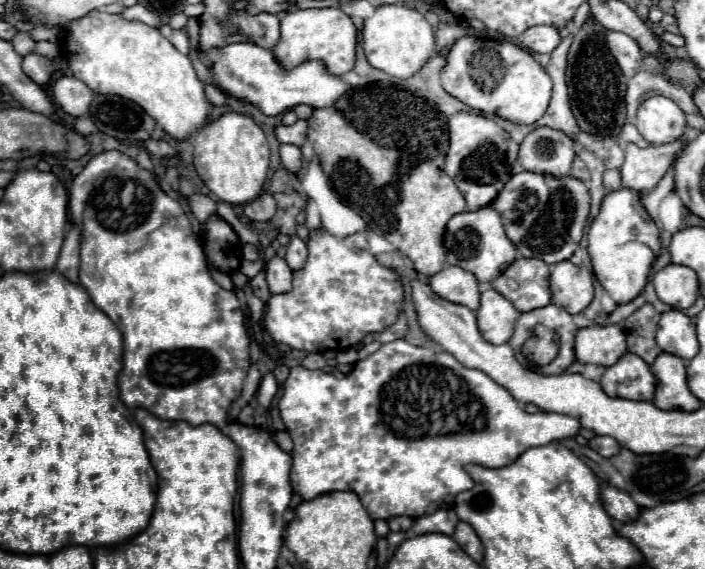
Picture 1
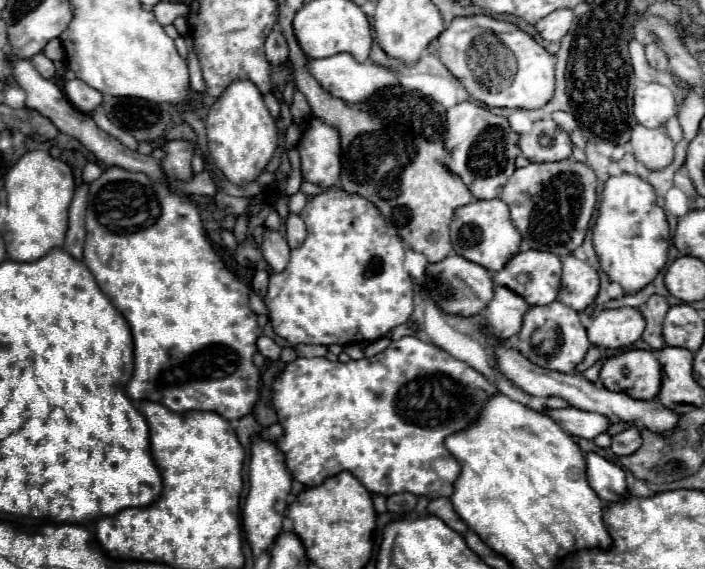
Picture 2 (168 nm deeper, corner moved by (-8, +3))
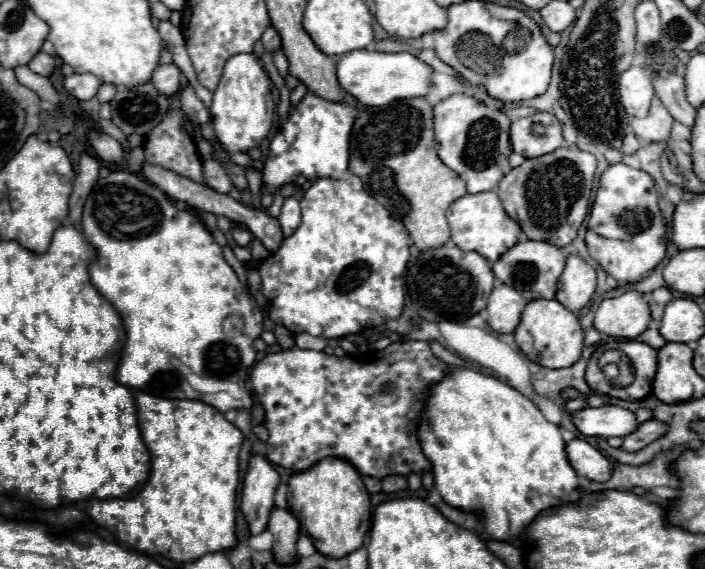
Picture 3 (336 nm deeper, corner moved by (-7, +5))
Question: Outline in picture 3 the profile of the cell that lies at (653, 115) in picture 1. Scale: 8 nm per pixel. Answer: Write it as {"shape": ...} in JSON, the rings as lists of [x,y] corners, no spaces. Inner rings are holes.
{"shape":[[[631,66],[619,78],[619,100],[629,116],[647,116],[649,104],[655,96],[655,88],[645,68]]]}

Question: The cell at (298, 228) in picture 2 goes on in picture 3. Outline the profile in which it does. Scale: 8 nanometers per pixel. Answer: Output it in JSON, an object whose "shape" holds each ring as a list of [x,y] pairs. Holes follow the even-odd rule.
{"shape":[[[293,196],[287,198],[285,204],[283,204],[279,224],[281,224],[285,236],[291,236],[299,228],[299,224],[301,224],[301,208],[299,208],[299,202]]]}

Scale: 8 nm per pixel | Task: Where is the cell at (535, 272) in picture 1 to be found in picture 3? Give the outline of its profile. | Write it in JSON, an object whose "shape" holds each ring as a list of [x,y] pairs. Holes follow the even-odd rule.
{"shape":[[[523,240],[517,242],[511,250],[507,250],[495,264],[493,274],[507,286],[515,288],[525,296],[525,300],[537,300],[537,298],[555,298],[557,280],[565,266],[565,252],[553,244],[547,242],[535,242],[535,240]]]}

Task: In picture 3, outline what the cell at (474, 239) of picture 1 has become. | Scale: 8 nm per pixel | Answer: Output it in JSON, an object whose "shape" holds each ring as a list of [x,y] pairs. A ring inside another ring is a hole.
{"shape":[[[479,192],[479,194],[465,194],[463,198],[455,200],[447,210],[447,222],[451,228],[451,240],[463,250],[463,252],[477,252],[483,258],[487,258],[491,264],[501,256],[501,252],[507,252],[517,244],[521,236],[521,228],[515,220],[507,216],[503,210],[503,204],[495,192]]]}

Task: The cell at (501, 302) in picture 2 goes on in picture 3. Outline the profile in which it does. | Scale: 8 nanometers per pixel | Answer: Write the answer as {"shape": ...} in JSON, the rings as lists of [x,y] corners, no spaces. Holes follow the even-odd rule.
{"shape":[[[497,284],[495,290],[489,296],[487,304],[487,322],[493,332],[507,334],[513,332],[521,320],[521,312],[525,308],[527,300],[507,284]]]}

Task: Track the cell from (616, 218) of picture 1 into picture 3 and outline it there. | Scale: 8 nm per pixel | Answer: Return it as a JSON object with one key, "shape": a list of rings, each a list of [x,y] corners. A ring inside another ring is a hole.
{"shape":[[[623,162],[611,164],[599,180],[599,188],[595,194],[595,202],[587,220],[587,248],[593,260],[599,262],[599,266],[613,276],[619,282],[639,282],[643,276],[647,276],[663,258],[665,258],[665,224],[661,220],[659,212],[659,198],[657,198],[657,188],[653,178],[637,168],[631,168]]]}

